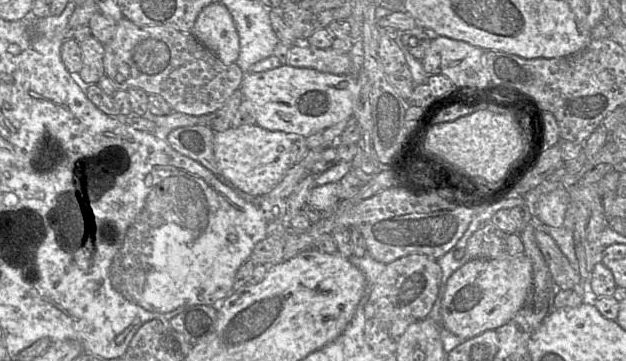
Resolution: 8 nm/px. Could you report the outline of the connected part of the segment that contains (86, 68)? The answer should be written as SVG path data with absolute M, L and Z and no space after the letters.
M94 37L80 43L82 50L82 67L75 76L75 81L88 85L97 84L105 76L104 53L105 46Z

